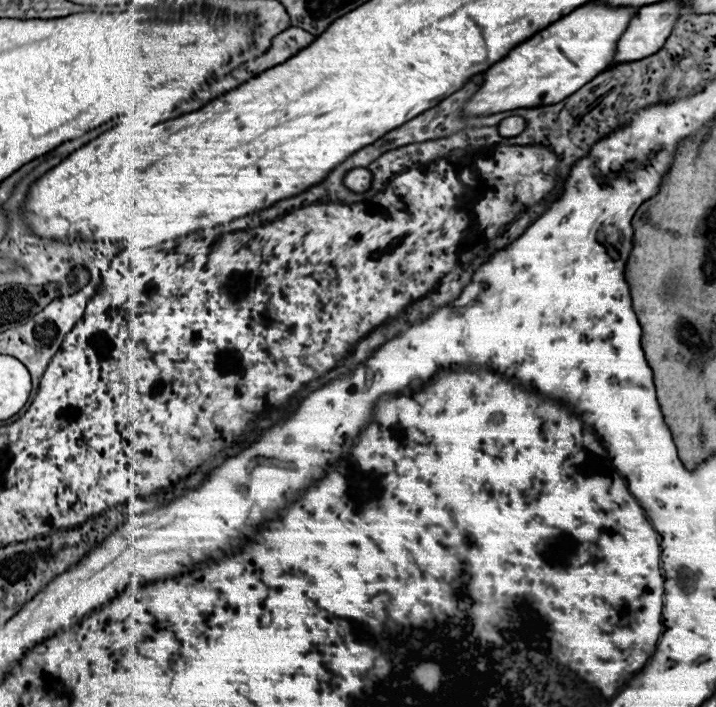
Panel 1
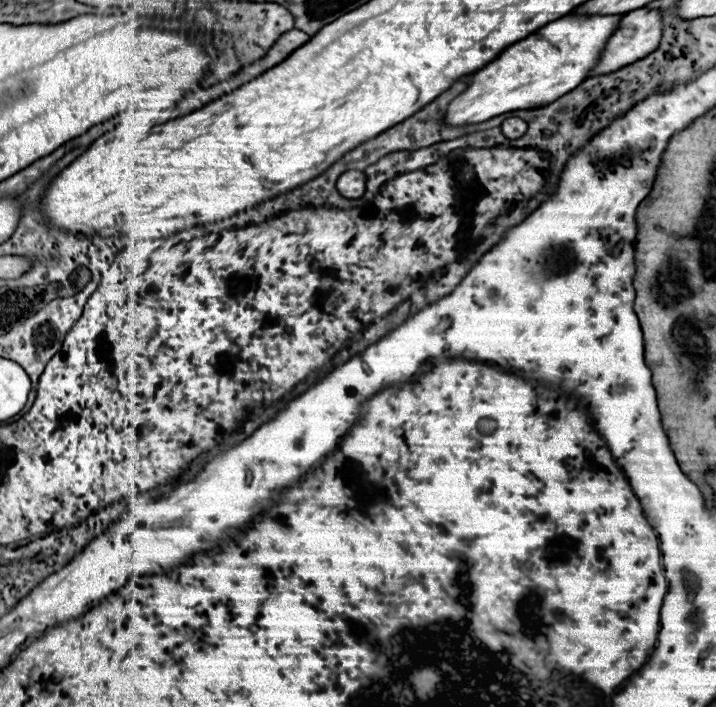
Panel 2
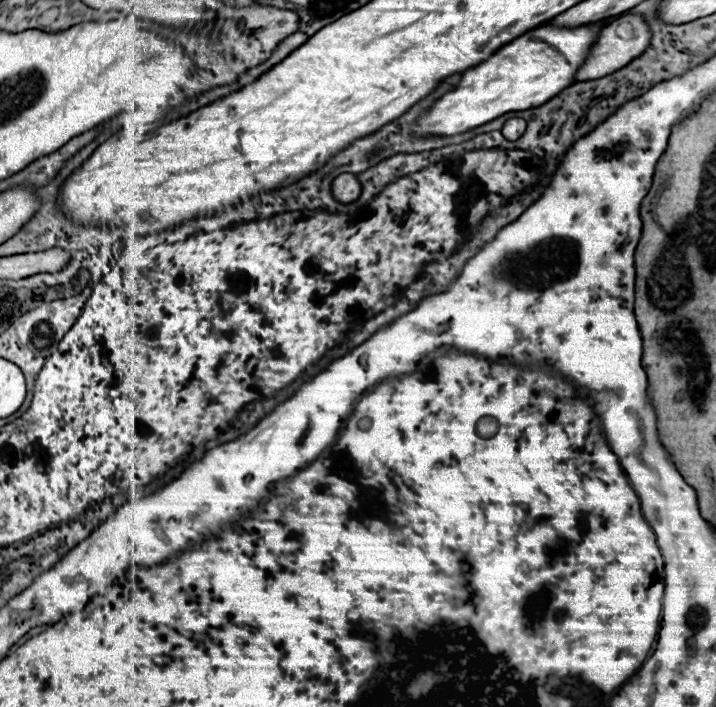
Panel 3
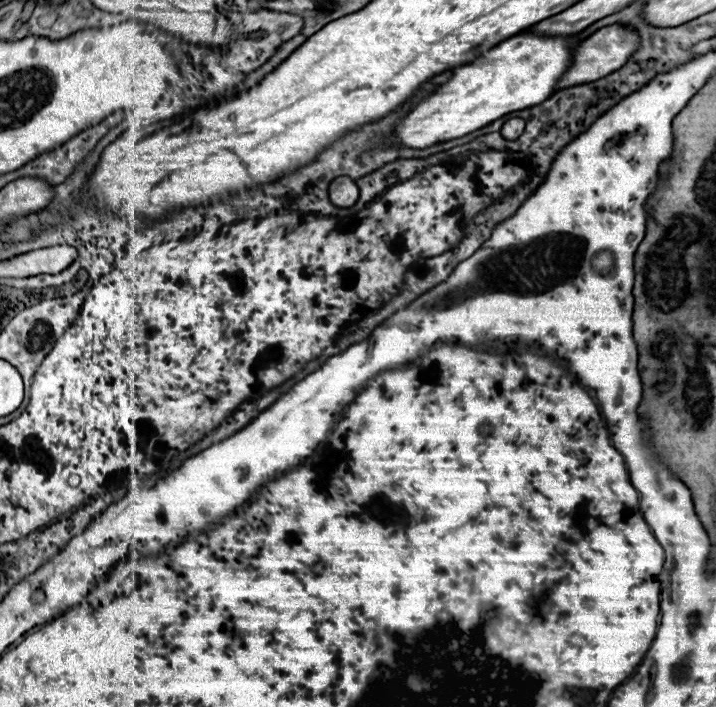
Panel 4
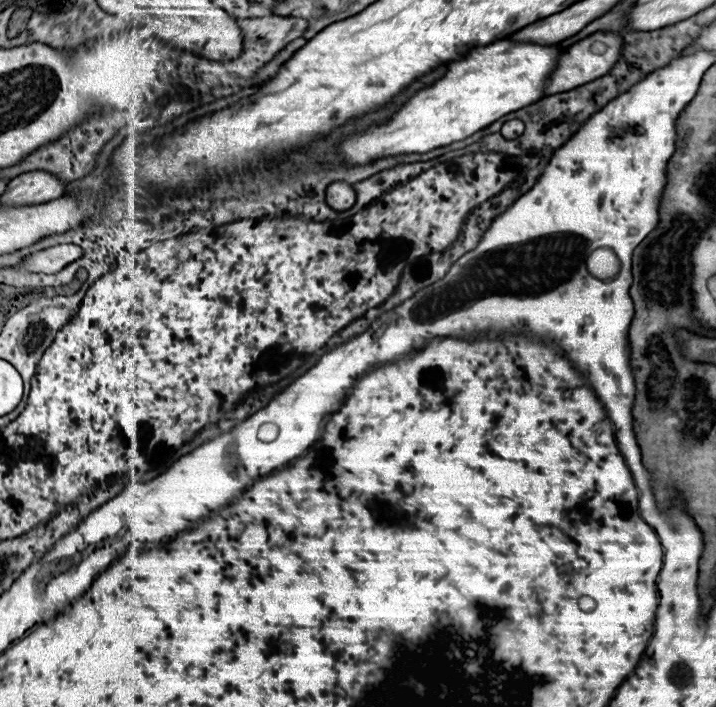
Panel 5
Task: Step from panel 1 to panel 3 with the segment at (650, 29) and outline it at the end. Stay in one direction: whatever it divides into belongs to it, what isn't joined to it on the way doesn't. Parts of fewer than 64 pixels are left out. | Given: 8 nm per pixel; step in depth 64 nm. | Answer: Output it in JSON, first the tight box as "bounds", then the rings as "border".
{"bounds":[574,16,650,82],"border":[[[622,16],[616,22],[602,28],[596,42],[590,46],[590,52],[586,54],[586,60],[582,62],[580,70],[574,74],[574,82],[586,82],[590,78],[602,78],[606,74],[612,74],[614,70],[620,70],[630,60],[634,60],[646,46],[650,44],[650,30],[648,24],[640,16]]]}

